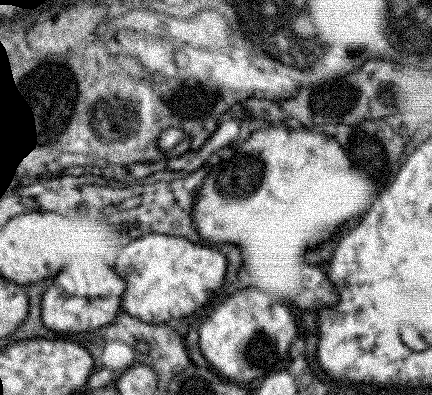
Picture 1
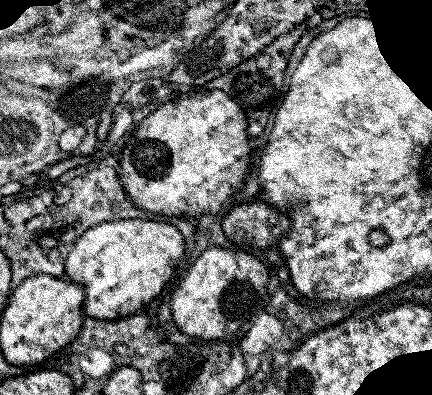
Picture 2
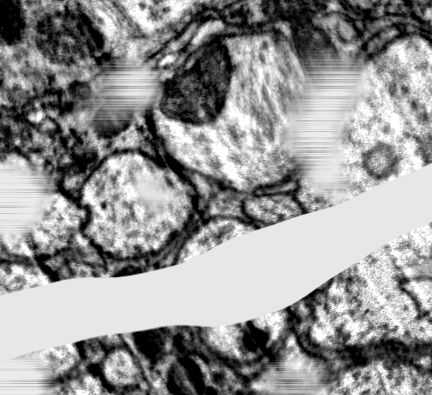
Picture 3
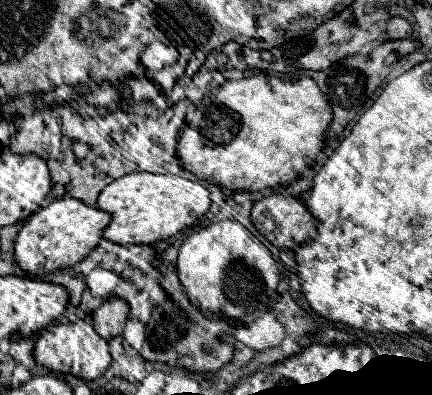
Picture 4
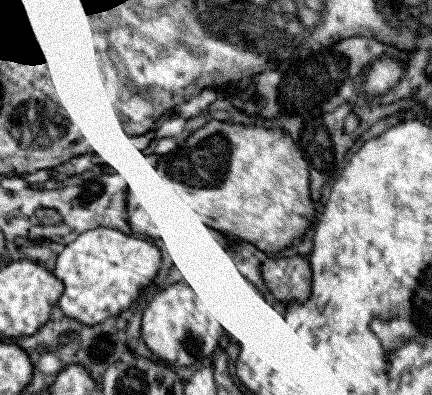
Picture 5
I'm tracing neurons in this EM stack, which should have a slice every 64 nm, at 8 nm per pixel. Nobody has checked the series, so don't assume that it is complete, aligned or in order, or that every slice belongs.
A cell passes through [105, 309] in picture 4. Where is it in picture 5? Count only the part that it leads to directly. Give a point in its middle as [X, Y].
[73, 387]

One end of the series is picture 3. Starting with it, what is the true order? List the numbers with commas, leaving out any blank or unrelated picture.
3, 5, 1, 2, 4

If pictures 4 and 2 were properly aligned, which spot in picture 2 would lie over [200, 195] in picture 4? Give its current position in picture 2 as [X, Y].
[169, 236]

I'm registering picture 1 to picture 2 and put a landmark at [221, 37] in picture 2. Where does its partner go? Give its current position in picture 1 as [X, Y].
[346, 89]

